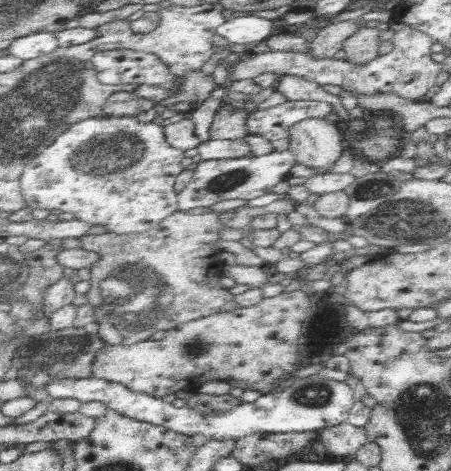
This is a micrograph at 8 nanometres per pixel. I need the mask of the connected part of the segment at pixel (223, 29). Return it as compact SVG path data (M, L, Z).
M240 16L226 20L217 27L216 33L228 39L230 45L245 45L250 48L264 41L272 30L272 20L259 16Z

